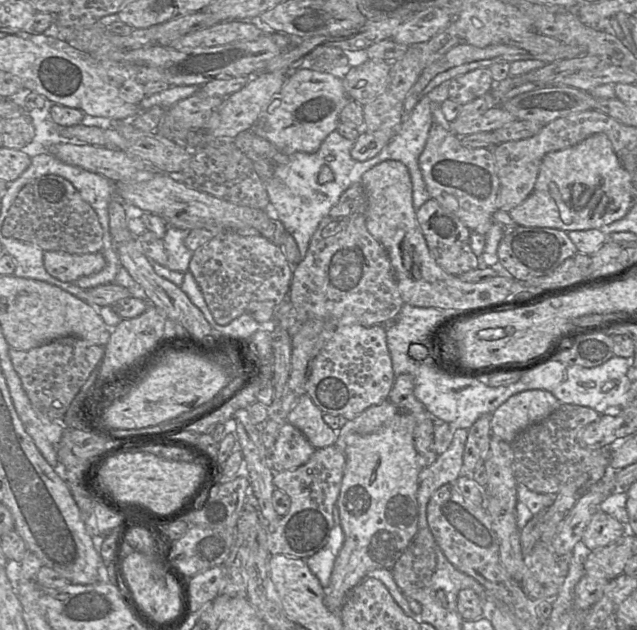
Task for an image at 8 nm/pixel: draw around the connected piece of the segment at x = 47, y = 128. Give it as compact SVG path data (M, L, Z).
M46 99L43 107L26 112L31 118L35 129L33 140L22 149L30 158L49 151L51 146L57 144L87 144L81 140L67 138L60 134L60 131L65 129L65 126L60 126L52 120L50 109L53 105L51 101Z

